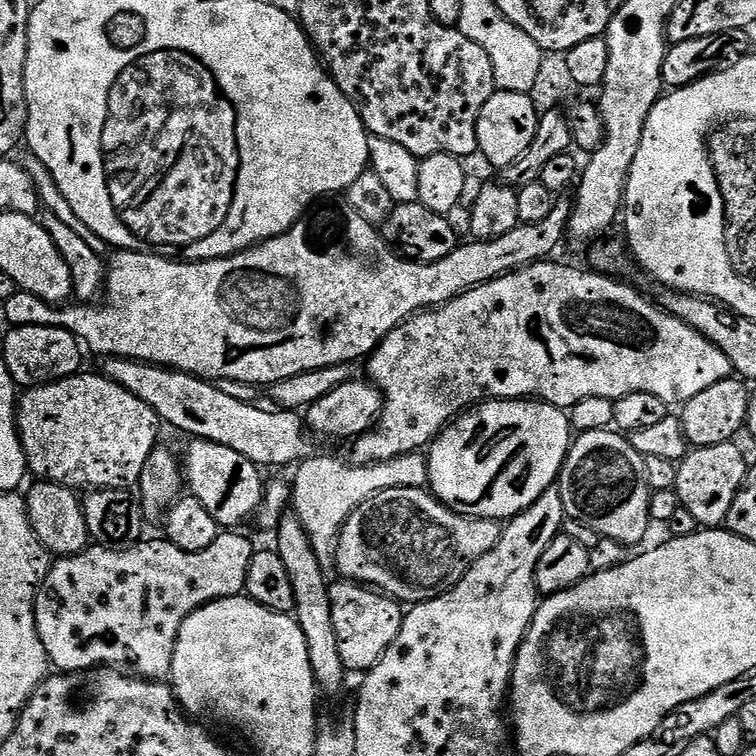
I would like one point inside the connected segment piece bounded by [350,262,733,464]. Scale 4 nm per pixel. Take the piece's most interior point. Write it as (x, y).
(559, 334)

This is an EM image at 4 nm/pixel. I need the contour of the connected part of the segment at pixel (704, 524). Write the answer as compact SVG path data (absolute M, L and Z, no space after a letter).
M729 442L718 446L692 448L683 460L679 461L676 470L675 494L680 499L680 507L690 510L700 524L701 529L716 530L724 524L730 506L746 478L750 461L744 457L739 443Z

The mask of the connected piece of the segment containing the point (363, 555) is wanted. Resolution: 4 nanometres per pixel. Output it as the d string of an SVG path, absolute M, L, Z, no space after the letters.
M399 488L377 492L354 514L340 531L340 540L336 543L336 559L334 567L341 572L343 579L355 582L377 592L383 592L394 600L405 605L421 604L427 600L446 594L482 558L482 554L490 554L500 541L502 528L495 520L473 520L458 514L453 508L447 508L442 501L436 499L431 491L423 488Z

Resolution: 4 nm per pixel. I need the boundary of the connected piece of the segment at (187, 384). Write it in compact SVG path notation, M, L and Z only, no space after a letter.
M110 356L103 361L104 368L102 368L102 375L105 376L110 382L114 382L118 386L122 386L126 390L130 390L130 394L134 394L134 398L142 398L142 402L146 402L146 406L150 406L150 410L154 410L154 414L165 425L168 424L172 428L177 428L180 432L185 432L188 438L195 438L197 440L209 440L211 444L217 444L218 446L230 446L230 450L238 450L238 454L242 454L242 458L250 458L250 462L254 462L261 469L267 470L267 468L280 468L283 464L289 464L289 466L295 466L300 463L301 460L308 460L311 456L317 455L318 448L314 441L313 433L305 425L305 417L296 410L275 410L271 412L268 408L255 408L255 403L247 400L239 400L238 398L230 398L230 394L222 394L222 390L215 383L209 382L201 377L192 376L188 372L177 372L175 368L165 368L158 364L146 364L142 360L124 360L120 356Z

